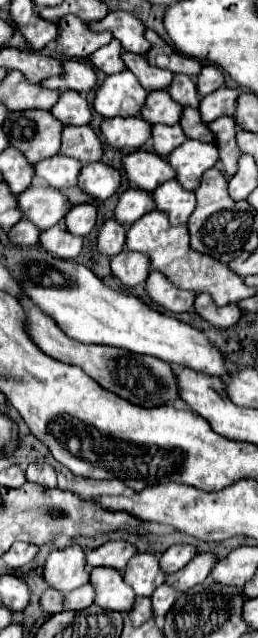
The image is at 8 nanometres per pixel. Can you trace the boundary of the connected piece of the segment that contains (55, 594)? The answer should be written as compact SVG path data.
M47 589L41 599L39 599L39 605L41 605L41 611L47 613L47 615L55 615L59 611L63 611L63 595L55 589Z

